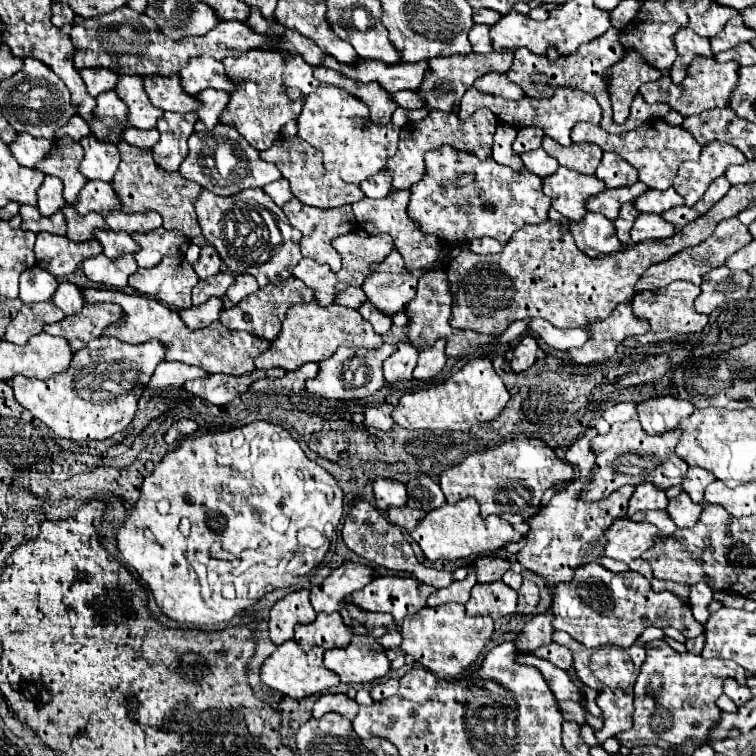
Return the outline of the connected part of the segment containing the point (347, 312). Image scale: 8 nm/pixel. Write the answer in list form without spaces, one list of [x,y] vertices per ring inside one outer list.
[[[317,302],[309,304],[295,304],[287,310],[283,320],[283,328],[275,342],[255,358],[255,368],[269,370],[269,368],[283,368],[287,372],[297,370],[305,362],[323,362],[335,354],[339,346],[349,348],[379,348],[383,346],[381,336],[369,326],[369,322],[359,314],[359,310],[345,308],[345,306],[321,306]]]

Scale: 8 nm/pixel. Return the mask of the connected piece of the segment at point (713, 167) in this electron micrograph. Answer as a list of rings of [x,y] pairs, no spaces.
[[[709,142],[701,148],[701,156],[695,162],[683,162],[679,166],[673,188],[685,198],[687,206],[693,206],[709,188],[709,184],[723,176],[727,166],[743,164],[747,158],[731,144]]]

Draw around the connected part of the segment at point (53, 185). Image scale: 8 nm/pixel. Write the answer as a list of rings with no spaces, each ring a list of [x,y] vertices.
[[[45,176],[45,182],[39,186],[37,196],[39,196],[37,208],[39,208],[39,212],[43,216],[55,214],[65,204],[65,200],[63,200],[63,184],[55,176]]]

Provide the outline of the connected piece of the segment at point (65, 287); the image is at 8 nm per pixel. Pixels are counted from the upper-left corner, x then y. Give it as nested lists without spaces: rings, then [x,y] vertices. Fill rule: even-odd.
[[[61,282],[55,290],[55,294],[51,296],[51,302],[65,314],[79,314],[79,310],[83,308],[83,296],[79,286],[71,284],[71,282]]]

